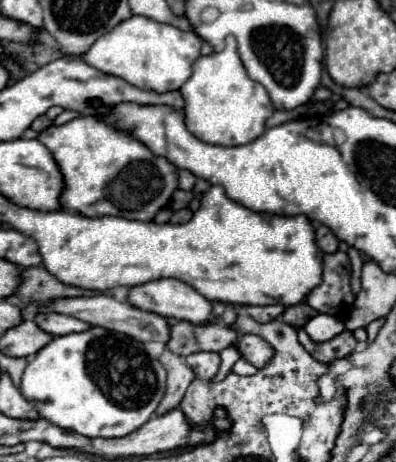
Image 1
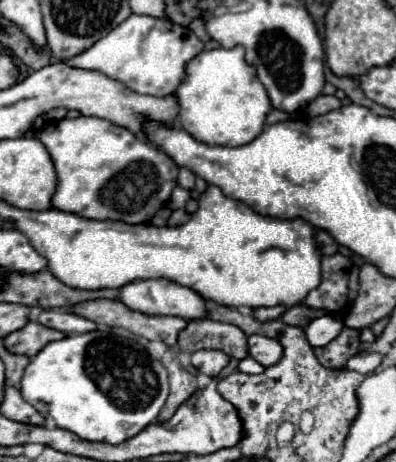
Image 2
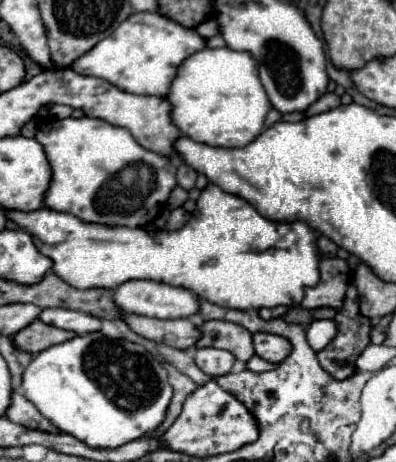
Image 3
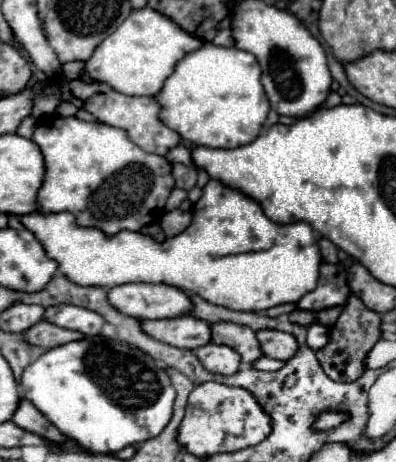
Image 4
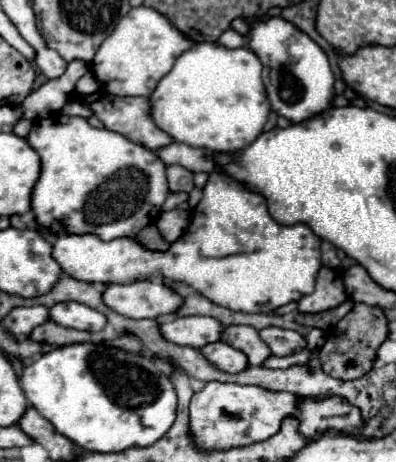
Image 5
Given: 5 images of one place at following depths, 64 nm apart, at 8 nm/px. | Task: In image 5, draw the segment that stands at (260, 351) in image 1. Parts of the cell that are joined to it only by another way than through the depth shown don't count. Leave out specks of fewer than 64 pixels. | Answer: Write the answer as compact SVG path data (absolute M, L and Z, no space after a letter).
M264 328L264 330L260 330L260 338L268 344L272 356L290 356L290 354L298 354L306 348L306 340L294 330Z

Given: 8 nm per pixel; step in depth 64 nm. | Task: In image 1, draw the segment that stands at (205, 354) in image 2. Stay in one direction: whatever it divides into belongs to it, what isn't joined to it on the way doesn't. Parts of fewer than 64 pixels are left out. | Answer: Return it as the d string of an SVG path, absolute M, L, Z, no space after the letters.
M196 352L186 356L184 360L200 380L212 380L220 366L220 356L216 352Z

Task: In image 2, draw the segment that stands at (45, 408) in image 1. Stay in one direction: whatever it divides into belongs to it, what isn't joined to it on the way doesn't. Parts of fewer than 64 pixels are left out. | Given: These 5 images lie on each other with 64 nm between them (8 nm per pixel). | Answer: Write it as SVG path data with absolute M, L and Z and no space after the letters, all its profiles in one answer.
M94 330L86 334L70 334L64 340L44 346L36 356L32 356L24 370L20 392L24 400L28 400L52 426L70 430L88 442L122 444L142 432L148 424L156 422L170 388L166 368L158 360L152 360L140 344L110 332Z

